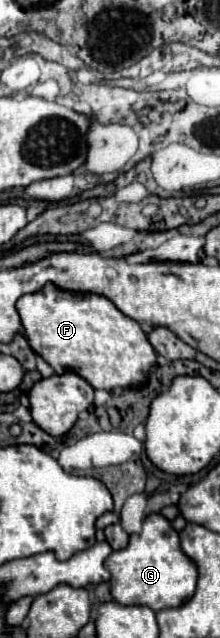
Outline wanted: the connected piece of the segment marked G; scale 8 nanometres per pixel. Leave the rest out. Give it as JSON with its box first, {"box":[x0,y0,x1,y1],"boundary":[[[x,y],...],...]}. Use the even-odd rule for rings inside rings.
{"box":[107,514,197,612],"boundary":[[[149,514],[143,520],[143,530],[129,536],[129,546],[107,558],[107,568],[111,572],[111,596],[123,606],[141,604],[159,612],[163,608],[177,608],[195,594],[197,568],[181,552],[177,532],[161,514]]]}

